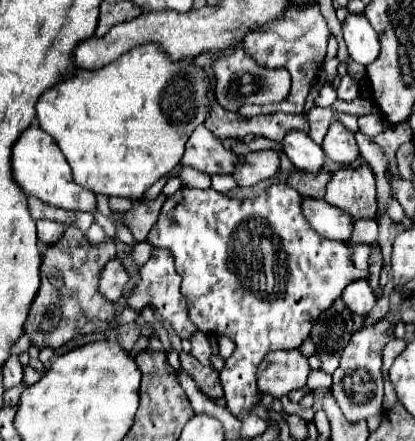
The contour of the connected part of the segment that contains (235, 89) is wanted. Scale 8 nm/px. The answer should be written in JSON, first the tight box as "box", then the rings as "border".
{"box":[213,46,291,112],"border":[[[237,46],[231,54],[227,56],[219,56],[217,60],[213,60],[213,74],[217,78],[217,102],[223,108],[229,108],[233,112],[237,112],[237,108],[247,102],[247,98],[257,98],[257,104],[273,104],[273,102],[281,102],[289,96],[289,88],[291,88],[291,76],[285,68],[263,68],[259,66],[245,50],[243,46]]]}

